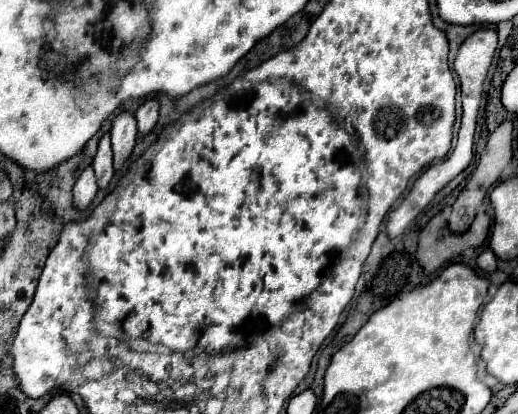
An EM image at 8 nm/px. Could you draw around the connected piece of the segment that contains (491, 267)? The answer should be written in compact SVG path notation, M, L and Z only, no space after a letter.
M484 249L484 251L476 257L476 263L478 263L478 267L480 267L484 273L492 273L492 271L496 271L498 259L496 259L496 255L494 255L490 249Z

